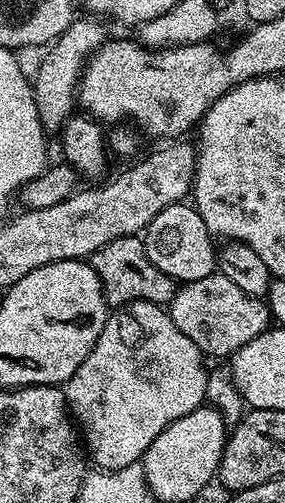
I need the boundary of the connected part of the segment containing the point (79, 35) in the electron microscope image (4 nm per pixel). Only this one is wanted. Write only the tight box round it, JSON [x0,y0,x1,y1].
[32,16,108,136]

